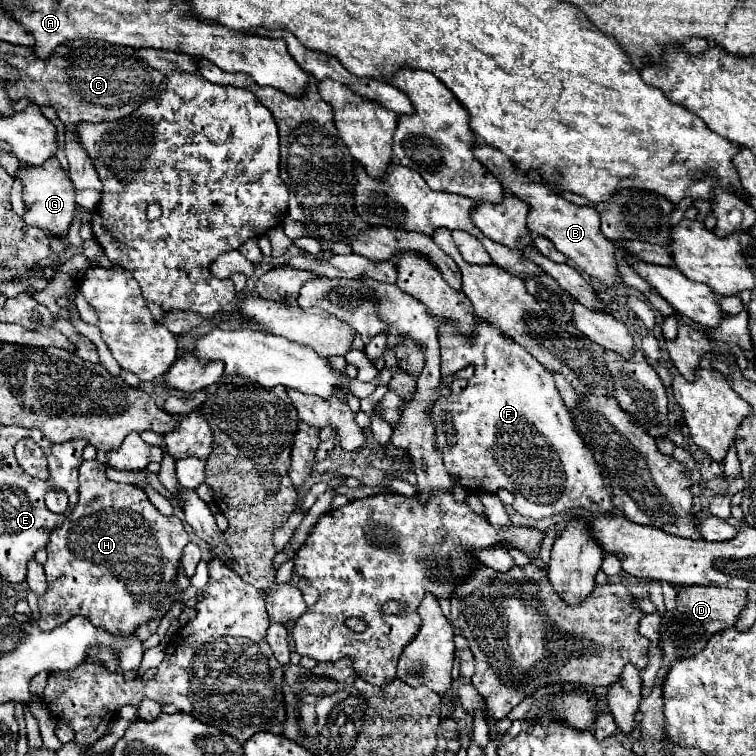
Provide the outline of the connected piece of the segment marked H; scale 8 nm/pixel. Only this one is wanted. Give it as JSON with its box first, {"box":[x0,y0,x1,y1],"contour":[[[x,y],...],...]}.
{"box":[39,460,197,634],"contour":[[[97,460],[83,462],[79,468],[79,504],[73,508],[69,516],[65,516],[63,524],[51,532],[47,544],[47,592],[39,598],[39,626],[49,630],[51,626],[59,626],[67,622],[71,616],[81,614],[95,622],[95,626],[103,626],[113,634],[129,634],[137,630],[149,618],[161,616],[171,610],[175,600],[189,600],[197,596],[197,588],[189,588],[189,592],[177,592],[175,578],[183,548],[189,544],[189,534],[183,528],[183,522],[177,516],[163,516],[145,496],[145,492],[137,486],[117,484],[105,476],[105,464]]]}

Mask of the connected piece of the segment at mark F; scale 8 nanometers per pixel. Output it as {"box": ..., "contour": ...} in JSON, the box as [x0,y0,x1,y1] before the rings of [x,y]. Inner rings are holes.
{"box":[429,320,613,520],"contour":[[[445,320],[439,328],[439,346],[443,352],[441,378],[449,378],[467,366],[475,368],[475,376],[461,394],[439,398],[429,412],[435,424],[435,448],[443,454],[443,464],[455,484],[461,484],[469,494],[497,494],[499,488],[507,488],[517,496],[517,512],[535,520],[571,512],[573,508],[585,508],[591,512],[613,510],[613,500],[603,484],[599,466],[595,464],[589,448],[577,436],[571,414],[555,388],[553,376],[541,362],[487,320],[477,320],[475,332],[469,338],[455,328],[455,322]],[[443,412],[453,414],[453,428],[457,434],[455,446],[449,446],[441,432]]]}

